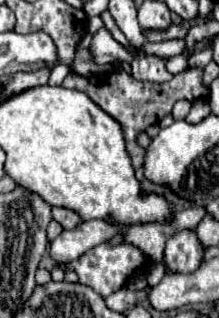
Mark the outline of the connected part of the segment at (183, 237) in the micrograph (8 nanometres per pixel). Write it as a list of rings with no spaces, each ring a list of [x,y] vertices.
[[[181,230],[165,244],[165,268],[177,274],[191,274],[203,266],[203,250],[195,230]]]

